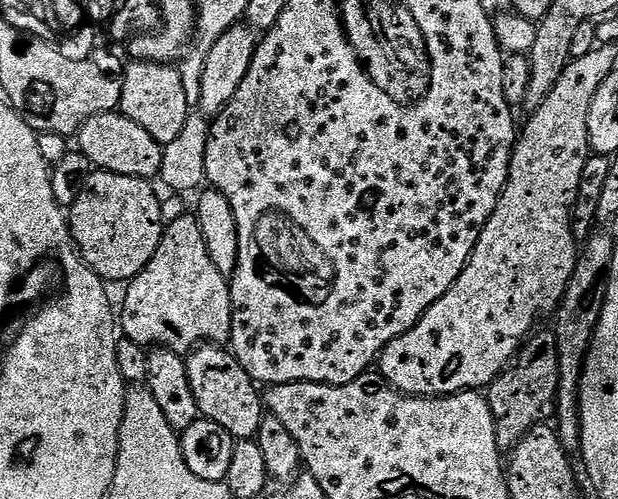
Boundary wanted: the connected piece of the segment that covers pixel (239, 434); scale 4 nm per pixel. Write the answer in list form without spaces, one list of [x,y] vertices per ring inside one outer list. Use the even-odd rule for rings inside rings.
[[[204,344],[189,353],[188,382],[196,394],[196,406],[205,419],[216,422],[234,436],[235,441],[253,440],[260,430],[264,415],[264,400],[259,385],[240,366],[233,352],[217,344]]]

